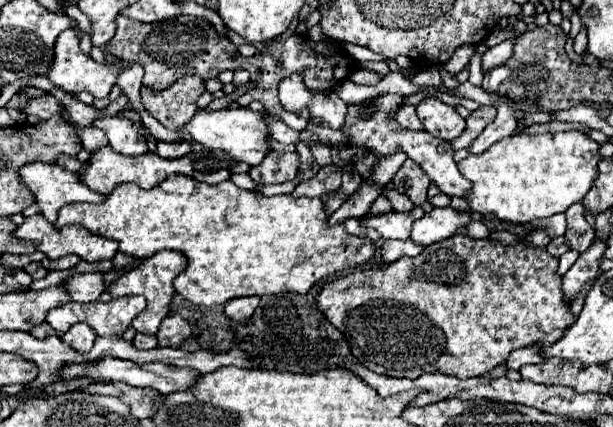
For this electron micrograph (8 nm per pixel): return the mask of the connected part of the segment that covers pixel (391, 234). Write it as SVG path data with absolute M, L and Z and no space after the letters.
M414 206L410 212L388 212L388 214L366 214L360 218L360 224L366 228L374 228L382 238L396 238L396 240L408 240L410 238L410 226L416 218L422 218L424 210Z

